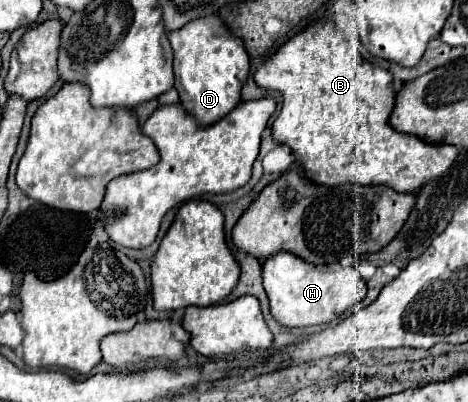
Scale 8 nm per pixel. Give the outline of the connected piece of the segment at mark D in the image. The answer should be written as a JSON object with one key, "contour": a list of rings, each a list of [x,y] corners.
{"contour":[[[205,16],[205,20],[193,20],[193,24],[187,24],[185,28],[171,32],[169,42],[171,42],[173,54],[175,54],[175,60],[173,60],[175,90],[179,92],[181,106],[185,108],[187,114],[195,116],[195,120],[201,126],[215,124],[241,102],[241,88],[249,76],[249,56],[245,52],[243,40],[231,36],[231,32],[221,24],[221,20],[217,16]]]}

